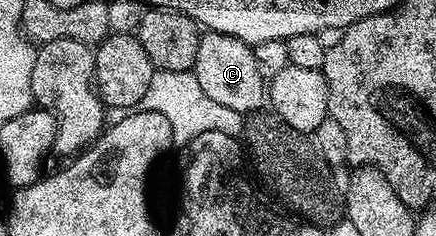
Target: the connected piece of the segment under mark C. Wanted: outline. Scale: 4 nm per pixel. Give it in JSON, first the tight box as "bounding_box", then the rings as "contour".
{"bounding_box":[191,30,267,116],"contour":[[[205,30],[199,40],[199,52],[195,52],[191,72],[199,80],[199,88],[203,88],[203,92],[223,108],[235,108],[235,112],[248,116],[266,105],[267,82],[255,64],[253,46],[235,36]]]}

